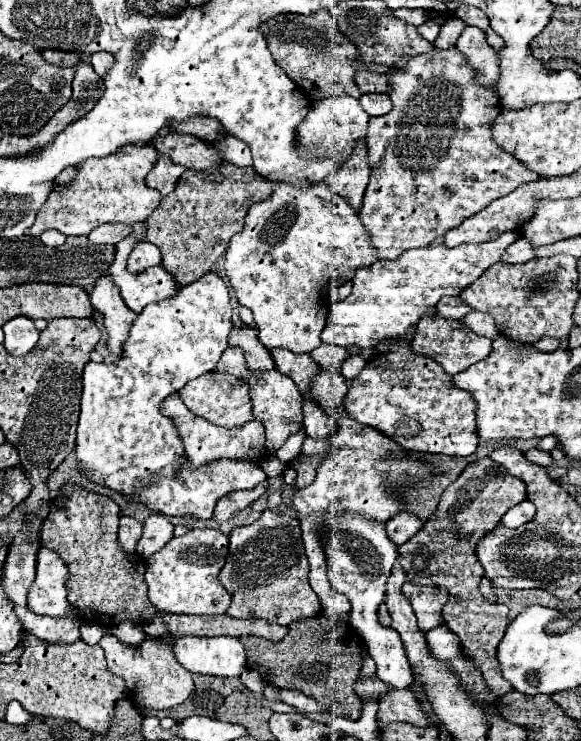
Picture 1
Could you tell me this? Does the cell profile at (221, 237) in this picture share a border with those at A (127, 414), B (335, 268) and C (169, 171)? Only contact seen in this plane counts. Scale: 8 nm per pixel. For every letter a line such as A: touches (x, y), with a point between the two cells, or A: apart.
A: touches (194, 279)
B: touches (245, 216)
C: touches (175, 184)

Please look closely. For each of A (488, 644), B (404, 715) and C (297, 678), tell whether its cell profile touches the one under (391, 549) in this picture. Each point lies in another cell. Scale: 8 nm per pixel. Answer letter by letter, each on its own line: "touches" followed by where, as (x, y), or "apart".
A: touches (397, 554)
B: touches (399, 689)
C: touches (357, 633)

